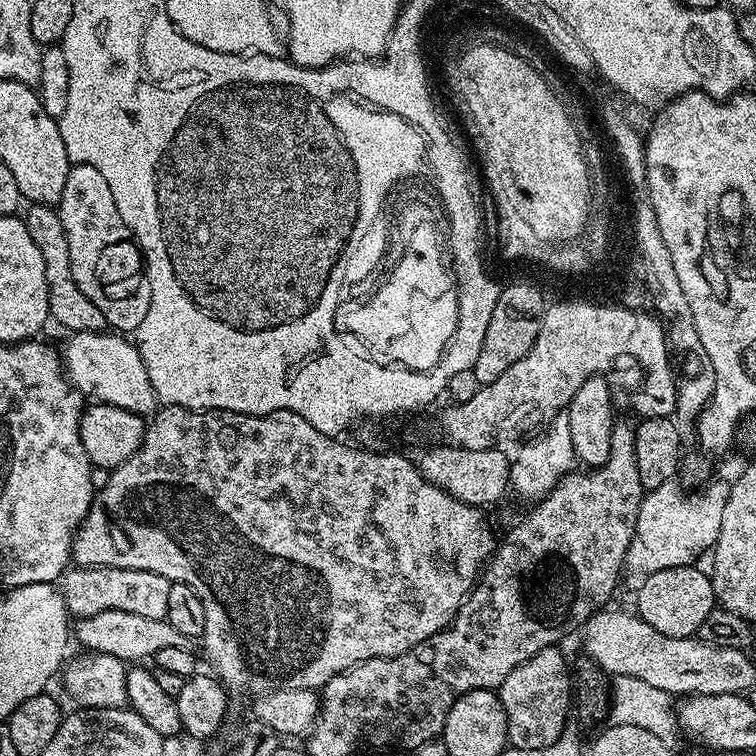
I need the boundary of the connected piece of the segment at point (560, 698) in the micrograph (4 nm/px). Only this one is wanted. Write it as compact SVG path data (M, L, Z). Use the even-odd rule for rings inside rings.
M553 646L538 650L526 662L522 662L500 684L498 695L508 723L508 743L513 748L529 748L538 750L542 746L550 746L558 742L558 738L564 729L569 727L568 711L572 708L572 696L574 700L574 676L568 673L568 660L560 653L559 647Z

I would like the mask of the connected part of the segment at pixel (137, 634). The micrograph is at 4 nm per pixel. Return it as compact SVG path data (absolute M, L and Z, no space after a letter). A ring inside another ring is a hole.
M106 610L93 616L85 616L75 625L74 636L80 639L81 644L89 648L87 651L101 656L113 656L122 662L144 662L144 659L154 658L158 650L167 650L170 646L179 648L192 648L193 637L186 634L178 634L174 626L170 626L167 618L155 620L154 618L142 618L138 614L130 614L120 610Z

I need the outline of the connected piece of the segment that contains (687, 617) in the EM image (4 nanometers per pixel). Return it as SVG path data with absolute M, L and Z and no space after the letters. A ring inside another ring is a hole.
M687 564L666 570L649 572L643 577L640 589L636 592L635 615L641 616L654 630L670 634L670 638L692 638L699 633L702 622L710 618L718 601L714 594L711 575L700 566Z

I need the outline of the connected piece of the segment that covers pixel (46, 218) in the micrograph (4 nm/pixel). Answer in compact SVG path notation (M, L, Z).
M32 204L29 212L23 213L24 224L30 230L30 238L34 238L34 246L38 246L42 254L42 262L46 262L46 286L48 287L48 315L53 321L57 320L69 333L101 332L106 325L102 318L102 310L94 306L78 290L78 282L74 282L74 274L70 270L70 246L64 237L60 213L55 207L46 204Z

